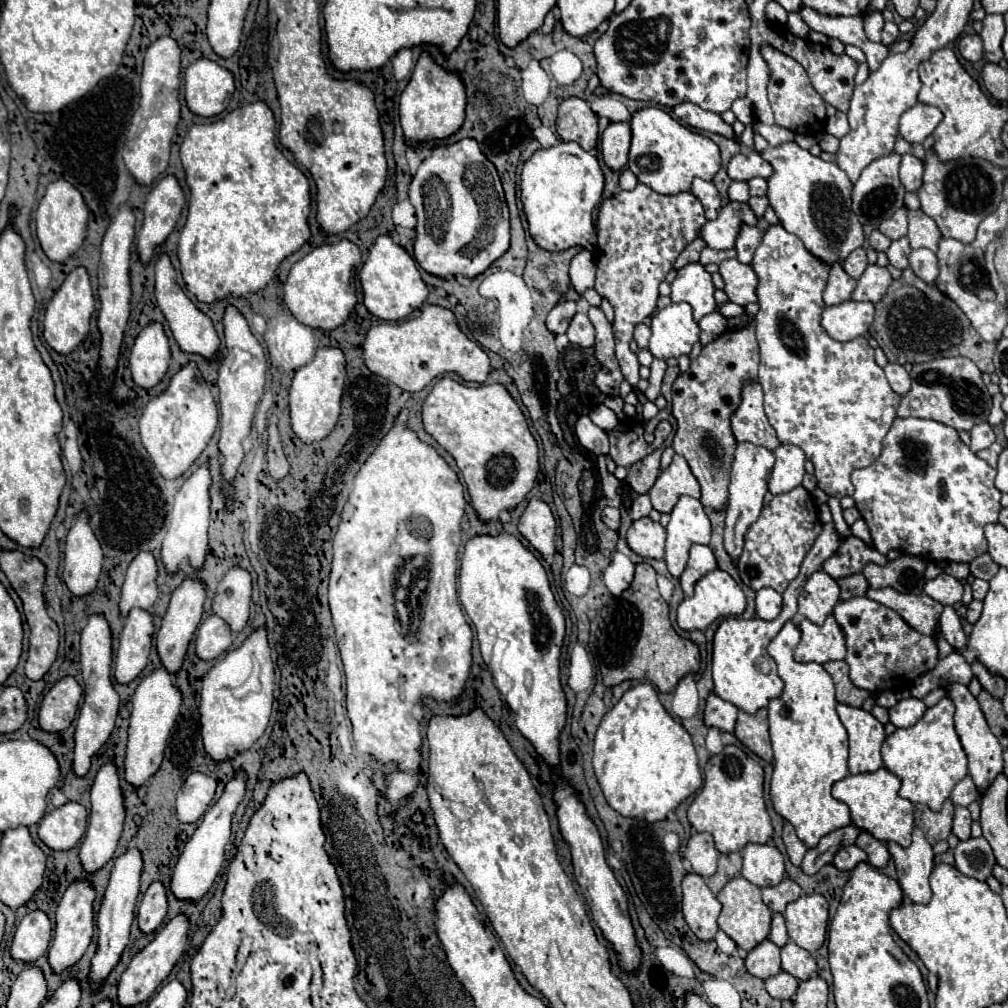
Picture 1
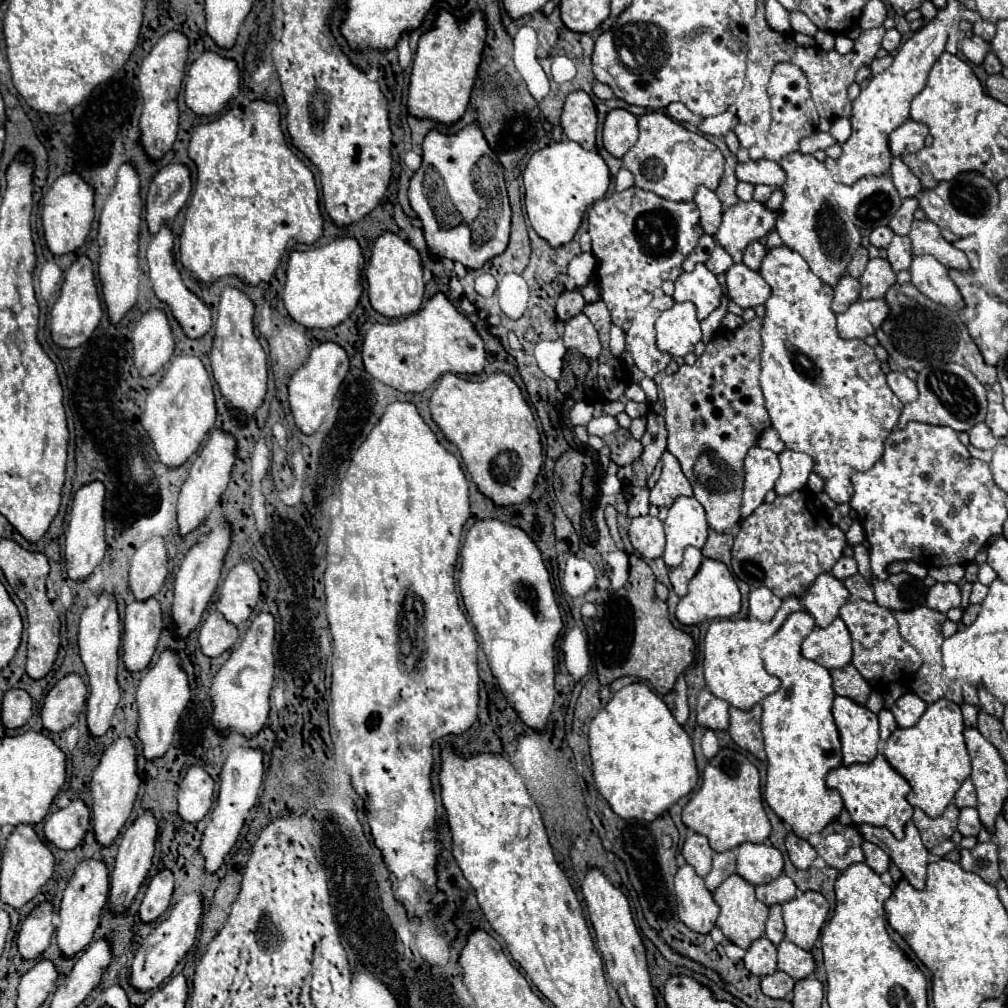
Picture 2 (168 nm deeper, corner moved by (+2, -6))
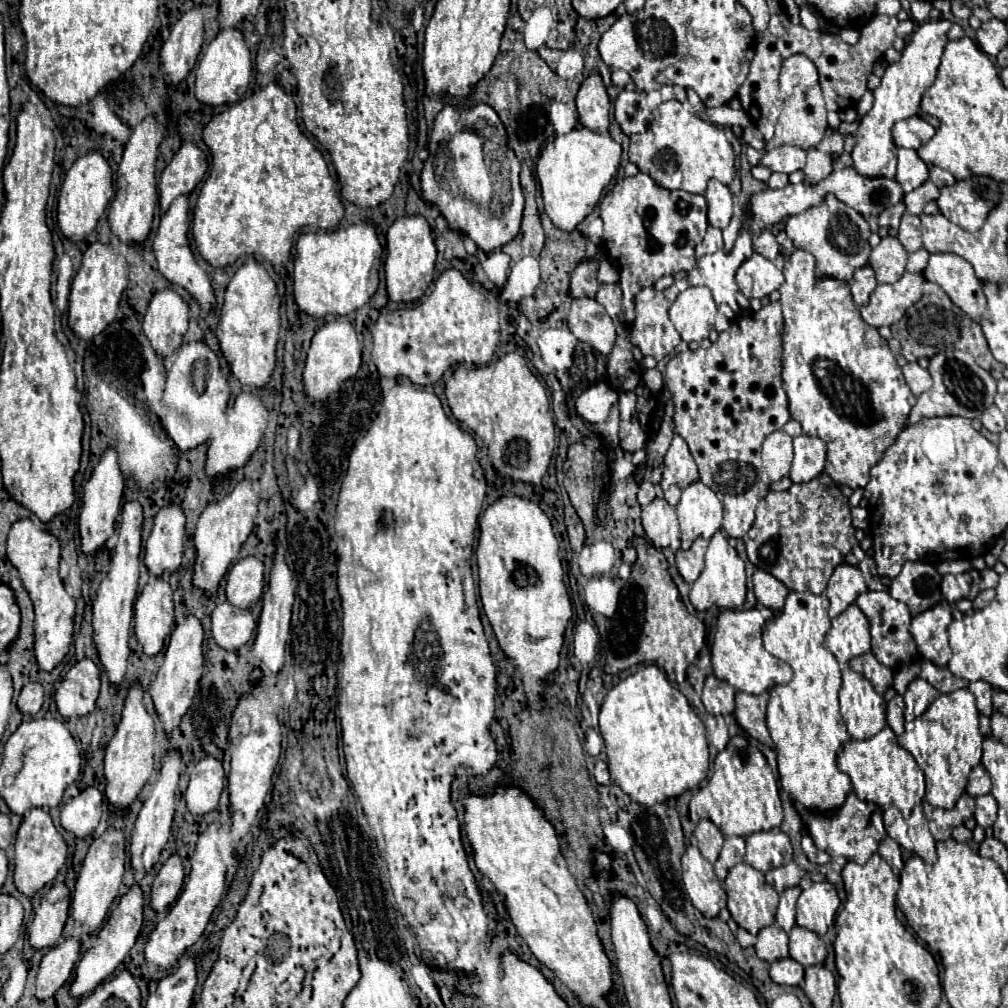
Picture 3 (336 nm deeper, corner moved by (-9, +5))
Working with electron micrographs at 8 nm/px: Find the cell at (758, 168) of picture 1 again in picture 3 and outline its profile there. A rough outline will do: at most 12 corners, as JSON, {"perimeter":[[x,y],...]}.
{"perimeter":[[798,146],[766,150],[760,164],[772,172],[804,170],[806,152]]}

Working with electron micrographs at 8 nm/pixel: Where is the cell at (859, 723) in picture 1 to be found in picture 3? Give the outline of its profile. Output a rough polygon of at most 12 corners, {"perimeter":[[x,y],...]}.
{"perimeter":[[842,670],[838,700],[850,738],[886,726],[884,698]]}

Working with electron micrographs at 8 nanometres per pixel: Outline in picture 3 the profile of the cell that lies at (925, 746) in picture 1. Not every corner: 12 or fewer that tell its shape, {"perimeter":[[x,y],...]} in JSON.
{"perimeter":[[940,694],[898,744],[926,802],[954,808],[980,764],[974,696]]}

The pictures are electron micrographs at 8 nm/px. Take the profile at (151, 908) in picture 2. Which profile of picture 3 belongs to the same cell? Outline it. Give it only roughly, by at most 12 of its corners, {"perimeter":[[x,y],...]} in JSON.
{"perimeter":[[176,854],[160,868],[152,900],[172,904],[186,880]]}

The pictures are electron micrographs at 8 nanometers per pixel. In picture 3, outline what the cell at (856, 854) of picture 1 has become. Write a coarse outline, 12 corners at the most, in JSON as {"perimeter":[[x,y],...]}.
{"perimeter":[[848,794],[806,812],[820,850],[864,864],[886,836],[882,810]]}

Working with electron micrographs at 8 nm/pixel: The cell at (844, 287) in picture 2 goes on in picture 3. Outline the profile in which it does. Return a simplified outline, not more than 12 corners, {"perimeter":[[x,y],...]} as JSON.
{"perimeter":[[870,266],[858,268],[850,282],[854,304],[862,308],[876,288]]}

